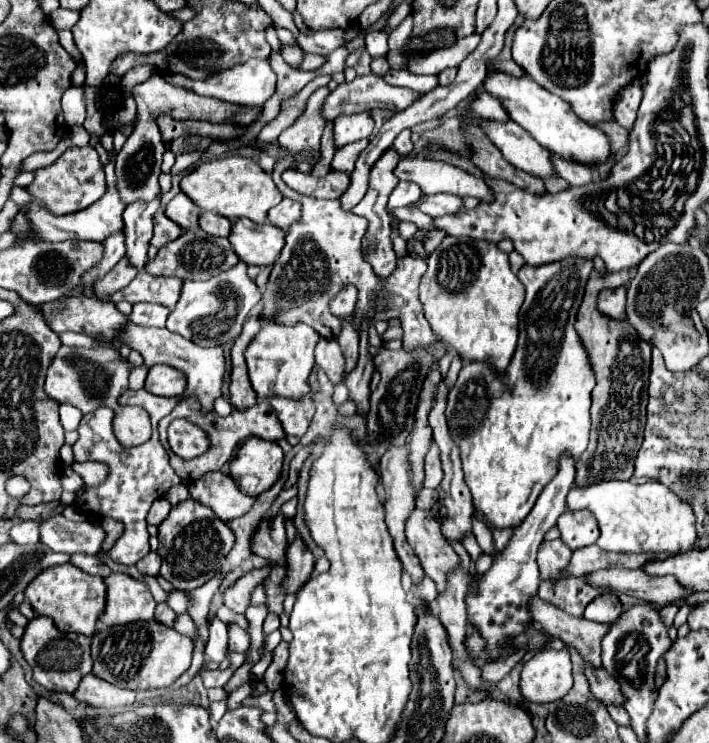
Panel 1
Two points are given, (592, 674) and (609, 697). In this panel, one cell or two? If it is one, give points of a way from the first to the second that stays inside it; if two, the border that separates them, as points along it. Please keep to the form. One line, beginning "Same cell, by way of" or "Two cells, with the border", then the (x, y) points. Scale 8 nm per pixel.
Same cell, by way of (596, 688)

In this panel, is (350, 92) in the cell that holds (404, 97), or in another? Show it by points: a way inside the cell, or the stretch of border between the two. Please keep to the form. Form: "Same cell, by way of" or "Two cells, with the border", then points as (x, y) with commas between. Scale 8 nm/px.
Same cell, by way of (377, 95)

